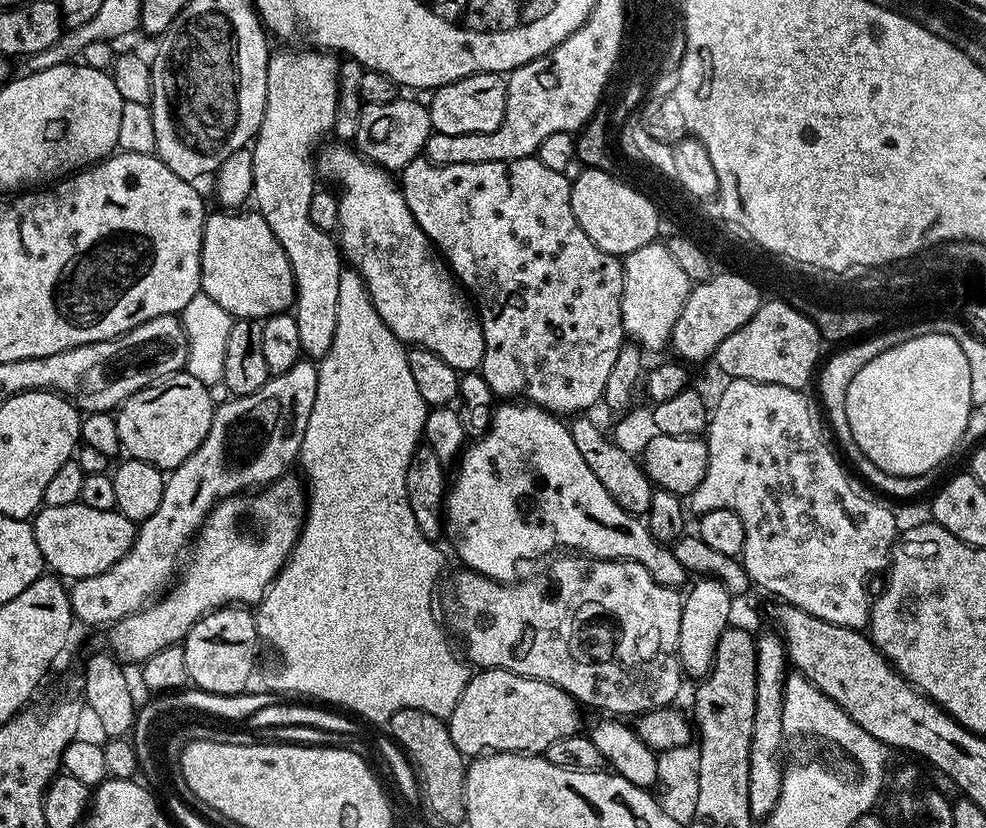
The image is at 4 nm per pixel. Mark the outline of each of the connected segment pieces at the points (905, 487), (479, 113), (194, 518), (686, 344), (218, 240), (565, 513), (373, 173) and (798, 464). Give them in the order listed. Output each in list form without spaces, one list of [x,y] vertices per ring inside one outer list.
[[[870,338],[866,340],[866,348],[860,348],[856,352],[848,352],[848,354],[844,354],[840,350],[835,351],[833,357],[823,363],[823,370],[826,371],[826,374],[830,374],[830,408],[825,412],[825,415],[837,440],[840,442],[841,448],[846,452],[846,454],[844,453],[845,459],[848,458],[852,462],[859,474],[870,485],[896,498],[910,498],[930,489],[932,486],[934,488],[936,481],[934,482],[933,479],[935,477],[930,474],[926,476],[894,476],[882,471],[880,467],[875,466],[874,462],[871,462],[862,454],[858,442],[854,440],[853,431],[850,430],[849,419],[846,417],[846,393],[850,386],[850,383],[848,383],[848,380],[851,380],[850,374],[858,374],[858,370],[864,366],[864,360],[872,359],[877,353],[883,351],[883,348],[883,342]]]
[[[475,72],[435,89],[426,107],[433,132],[442,134],[486,134],[498,130],[506,110],[507,79],[498,72]]]
[[[301,358],[297,364],[290,366],[290,370],[269,378],[256,393],[232,396],[225,404],[215,405],[210,430],[202,446],[198,446],[198,450],[186,458],[186,462],[171,469],[164,482],[164,493],[158,510],[154,510],[150,518],[139,521],[136,540],[128,553],[118,558],[110,570],[102,570],[102,574],[71,581],[68,597],[73,617],[79,623],[81,620],[84,624],[111,626],[130,613],[139,612],[141,608],[153,603],[173,583],[186,549],[193,543],[196,533],[204,525],[205,518],[217,500],[225,500],[228,496],[259,490],[266,484],[272,484],[291,469],[288,468],[291,464],[293,467],[297,463],[302,438],[306,434],[306,422],[310,422],[310,410],[314,410],[314,394],[318,390],[316,369],[317,365],[311,359]]]
[[[739,271],[713,274],[708,280],[697,283],[688,293],[688,301],[678,314],[678,322],[674,322],[674,330],[670,341],[671,351],[676,351],[681,361],[704,360],[715,357],[718,346],[738,330],[738,326],[746,326],[750,318],[760,308],[761,286],[755,279],[745,276]]]
[[[217,210],[204,222],[204,237],[200,251],[200,282],[202,290],[222,310],[226,310],[233,318],[267,318],[291,309],[294,304],[294,285],[290,262],[285,260],[282,246],[276,243],[274,230],[266,226],[255,210]]]
[[[500,402],[497,404],[492,414],[492,420],[488,424],[487,432],[480,439],[473,439],[459,457],[460,469],[457,470],[453,480],[451,477],[450,487],[446,492],[446,536],[452,539],[452,544],[456,547],[461,562],[464,563],[461,565],[467,571],[477,572],[491,580],[512,582],[521,575],[521,573],[519,574],[520,567],[527,560],[536,560],[539,556],[549,555],[548,557],[551,557],[561,550],[567,550],[572,554],[593,556],[599,560],[632,560],[635,564],[646,566],[646,570],[652,575],[654,582],[667,588],[679,589],[680,583],[684,579],[689,579],[690,573],[682,566],[681,562],[678,562],[673,549],[652,537],[652,531],[648,529],[647,523],[641,517],[622,510],[622,506],[618,506],[618,502],[614,502],[614,498],[610,498],[610,494],[606,494],[606,489],[602,487],[602,482],[598,482],[594,470],[590,470],[590,466],[586,466],[586,458],[582,458],[582,454],[578,454],[578,446],[574,446],[574,438],[570,438],[568,424],[565,421],[560,421],[563,419],[559,415],[547,412],[544,408],[537,408],[535,404],[527,402]]]
[[[344,142],[335,143],[329,148],[321,147],[314,163],[317,173],[323,179],[325,176],[330,183],[337,184],[332,186],[338,189],[340,201],[338,243],[343,259],[352,263],[349,265],[359,272],[364,285],[368,287],[374,310],[378,310],[382,322],[386,322],[389,330],[405,345],[425,348],[438,354],[457,373],[475,373],[484,357],[484,331],[465,289],[450,271],[436,245],[420,229],[414,214],[410,214],[410,206],[406,206],[406,198],[393,173],[378,167],[371,160],[365,160],[355,147]]]
[[[753,380],[727,381],[728,385],[720,392],[716,400],[716,408],[711,409],[708,427],[706,429],[706,443],[708,445],[708,465],[702,482],[693,490],[690,503],[696,514],[703,514],[719,508],[731,508],[738,518],[742,518],[742,526],[746,530],[746,548],[752,551],[752,564],[750,563],[751,583],[757,588],[765,588],[773,592],[785,604],[793,604],[798,610],[806,610],[806,614],[814,614],[814,618],[822,618],[831,624],[837,624],[843,628],[864,630],[870,624],[870,595],[864,587],[868,584],[868,576],[875,572],[883,573],[890,564],[890,553],[893,544],[898,539],[898,527],[896,528],[896,516],[884,504],[863,496],[852,485],[850,477],[844,473],[841,457],[832,453],[832,448],[820,437],[820,428],[816,425],[816,416],[808,405],[805,393],[799,388],[787,388],[786,386],[774,386],[763,384]]]

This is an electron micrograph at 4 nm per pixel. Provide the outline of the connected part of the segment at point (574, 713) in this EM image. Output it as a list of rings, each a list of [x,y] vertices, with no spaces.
[[[486,668],[477,671],[475,674],[469,675],[468,685],[462,690],[462,694],[458,698],[454,710],[448,715],[448,717],[446,717],[446,723],[450,730],[450,738],[454,738],[454,746],[458,746],[458,750],[463,756],[465,756],[465,758],[479,758],[494,752],[526,752],[529,754],[542,754],[553,744],[553,742],[558,742],[558,738],[574,736],[581,731],[580,712],[582,712],[582,708],[581,705],[577,704],[576,699],[570,694],[566,694],[566,690],[562,690],[550,682],[542,682],[538,678],[526,678],[525,676],[514,674],[510,670],[502,670],[501,668]]]

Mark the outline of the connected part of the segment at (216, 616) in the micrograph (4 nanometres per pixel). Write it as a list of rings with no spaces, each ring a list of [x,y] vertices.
[[[229,606],[207,612],[201,620],[194,622],[194,626],[185,634],[182,641],[189,681],[197,689],[212,692],[214,695],[232,696],[243,693],[248,688],[246,686],[252,671],[256,668],[256,644],[258,645],[256,617],[247,607]]]

